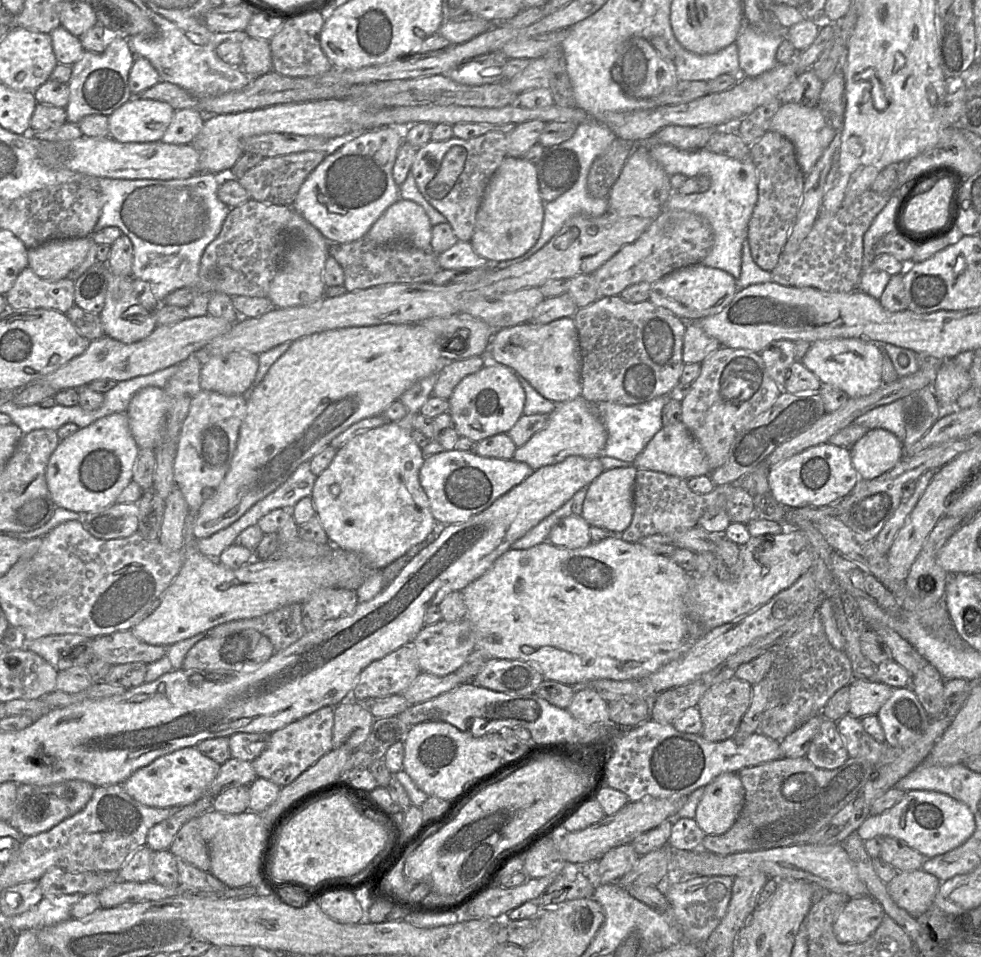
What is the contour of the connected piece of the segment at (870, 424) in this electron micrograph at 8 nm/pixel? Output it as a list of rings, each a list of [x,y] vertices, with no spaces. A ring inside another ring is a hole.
[[[898,399],[893,403],[874,408],[854,420],[853,423],[869,430],[884,429],[895,434],[904,444],[906,428],[903,419],[903,402]]]

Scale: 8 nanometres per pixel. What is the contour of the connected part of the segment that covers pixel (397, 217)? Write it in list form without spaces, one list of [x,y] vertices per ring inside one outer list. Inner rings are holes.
[[[399,198],[373,223],[364,237],[378,244],[407,241],[418,249],[432,251],[432,227],[420,205]]]

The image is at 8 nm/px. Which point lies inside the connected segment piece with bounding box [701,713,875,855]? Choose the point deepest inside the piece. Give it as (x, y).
(786, 801)

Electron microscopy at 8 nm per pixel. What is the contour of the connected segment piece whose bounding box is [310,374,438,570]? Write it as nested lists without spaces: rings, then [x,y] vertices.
[[[432,374],[412,385],[399,399],[408,409],[408,414],[403,419],[388,422],[352,438],[337,449],[332,462],[314,482],[310,497],[315,515],[329,542],[340,549],[357,554],[372,570],[382,570],[405,555],[412,547],[423,542],[438,524],[419,479],[426,456],[412,438],[412,417],[420,412],[424,403],[433,395],[437,380],[438,374]]]

